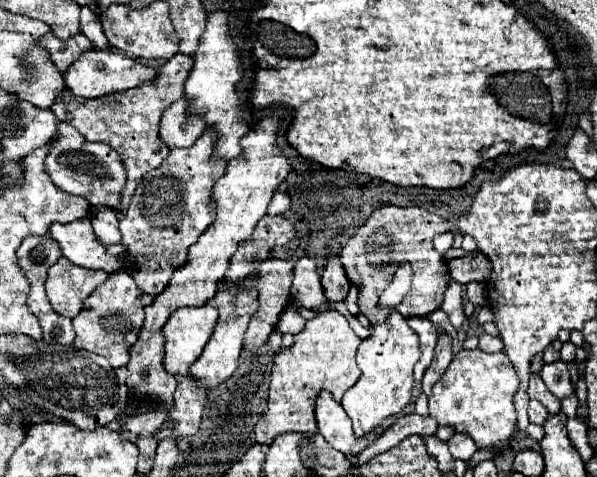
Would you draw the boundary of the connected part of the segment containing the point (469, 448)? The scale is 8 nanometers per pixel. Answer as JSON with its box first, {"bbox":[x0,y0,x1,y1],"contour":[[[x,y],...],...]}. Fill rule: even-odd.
{"bbox":[448,434,476,460],"contour":[[[454,434],[450,440],[448,440],[448,446],[450,446],[450,452],[456,460],[470,460],[470,456],[476,452],[476,444],[472,438],[468,438],[466,434]]]}

